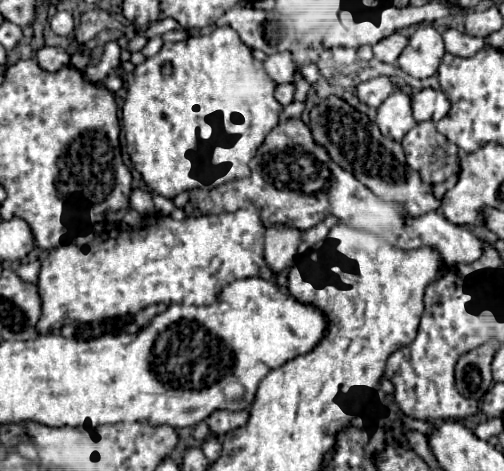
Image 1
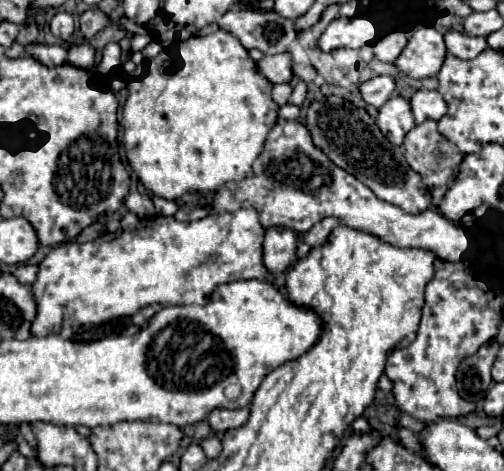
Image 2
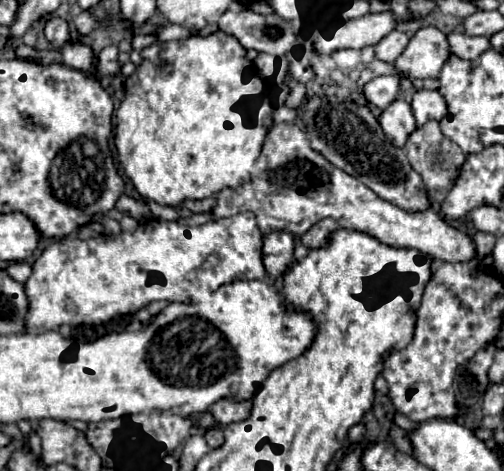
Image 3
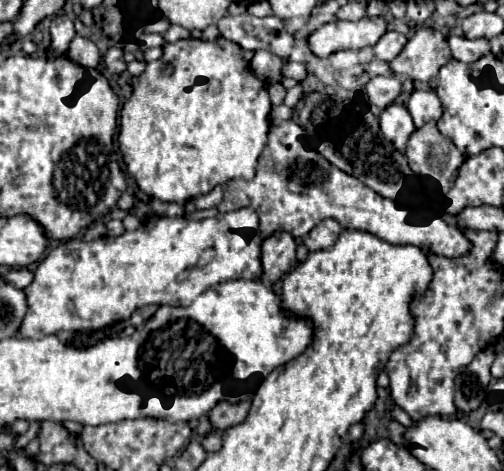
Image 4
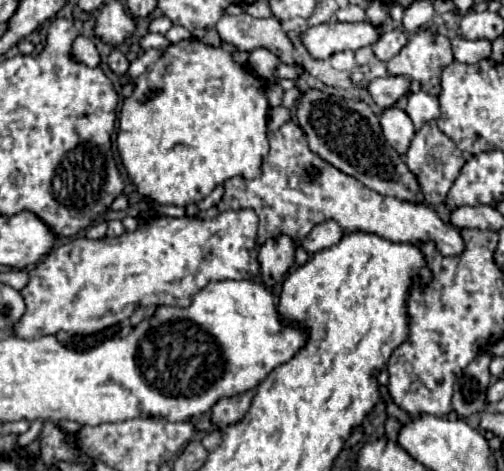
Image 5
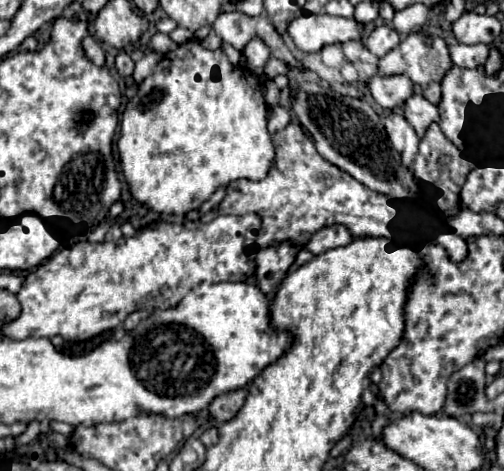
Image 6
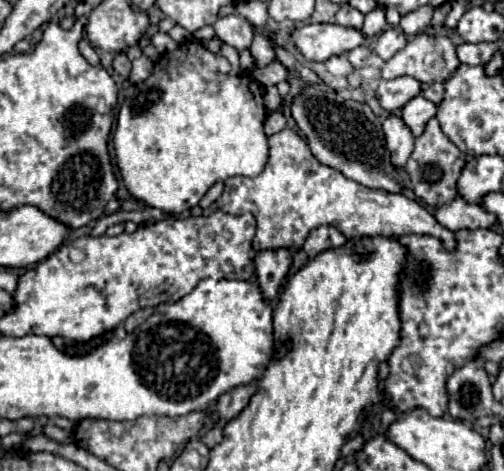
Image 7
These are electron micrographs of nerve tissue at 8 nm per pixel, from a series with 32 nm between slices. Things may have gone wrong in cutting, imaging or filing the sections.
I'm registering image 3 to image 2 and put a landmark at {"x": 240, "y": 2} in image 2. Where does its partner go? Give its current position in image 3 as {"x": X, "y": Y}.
{"x": 240, "y": 1}

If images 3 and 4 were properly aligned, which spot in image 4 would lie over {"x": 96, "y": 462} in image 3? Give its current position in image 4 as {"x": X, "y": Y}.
{"x": 94, "y": 466}

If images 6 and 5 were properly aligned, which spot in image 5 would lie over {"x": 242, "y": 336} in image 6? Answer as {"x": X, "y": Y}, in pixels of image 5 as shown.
{"x": 249, "y": 336}

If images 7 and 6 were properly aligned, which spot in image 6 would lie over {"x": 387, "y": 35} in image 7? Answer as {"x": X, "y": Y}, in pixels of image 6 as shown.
{"x": 379, "y": 31}

